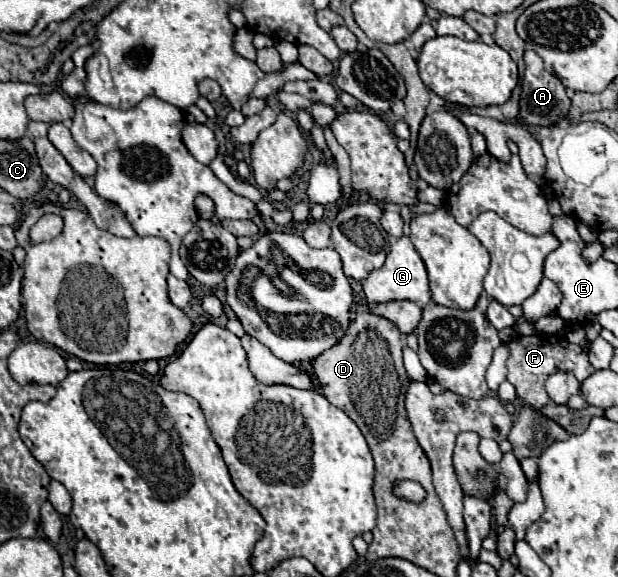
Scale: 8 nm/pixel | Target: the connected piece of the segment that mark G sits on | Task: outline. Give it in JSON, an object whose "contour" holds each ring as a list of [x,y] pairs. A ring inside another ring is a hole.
{"contour":[[[400,237],[400,239],[392,241],[392,249],[390,249],[382,269],[370,273],[368,279],[364,281],[364,295],[366,295],[368,303],[386,303],[386,301],[406,299],[406,301],[416,301],[420,307],[424,307],[432,301],[426,265],[408,237]]]}

